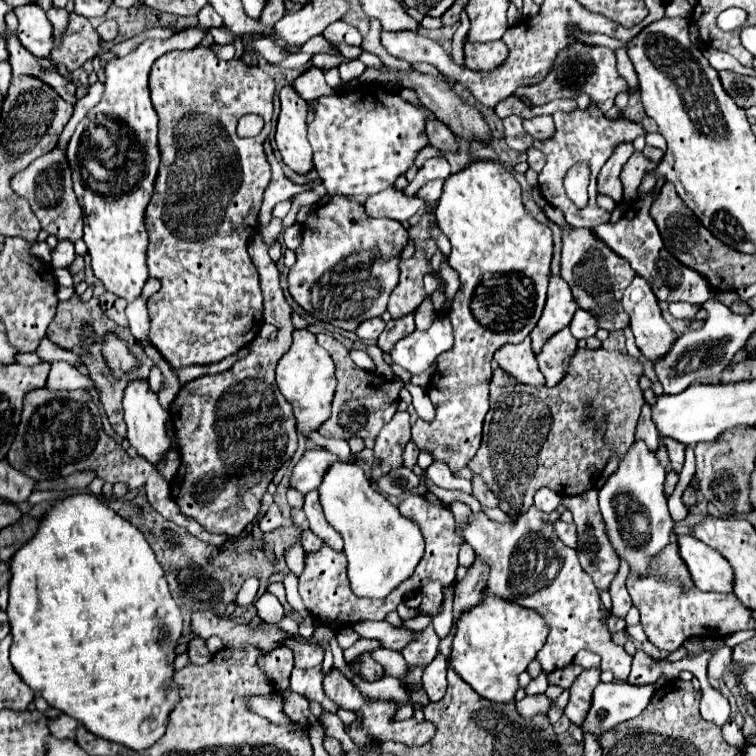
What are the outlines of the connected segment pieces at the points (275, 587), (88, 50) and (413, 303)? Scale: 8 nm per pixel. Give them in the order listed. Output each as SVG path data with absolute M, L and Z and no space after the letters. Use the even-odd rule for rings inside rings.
M276 582L276 583L271 584L267 590L273 595L277 596L278 600L284 606L286 612L290 612L293 610L286 600L285 589L282 582Z
M71 12L65 36L61 36L61 44L57 44L57 40L53 42L47 62L65 64L65 68L73 72L79 66L83 66L87 60L91 60L99 52L99 48L101 40L95 28L91 26L91 22L85 16Z
M415 254L413 258L401 262L399 284L391 292L387 304L387 312L391 314L391 318L401 318L419 308L419 304L427 296L423 290L423 276L427 272L431 272L431 266L423 254Z

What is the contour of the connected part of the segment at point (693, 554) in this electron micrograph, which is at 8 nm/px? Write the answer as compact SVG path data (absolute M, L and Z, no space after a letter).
M679 534L677 544L679 554L699 590L733 592L733 570L717 550L687 534Z

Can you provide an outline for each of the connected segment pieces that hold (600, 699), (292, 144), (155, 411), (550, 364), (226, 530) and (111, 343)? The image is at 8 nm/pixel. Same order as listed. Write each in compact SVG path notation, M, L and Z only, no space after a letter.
M609 682L599 684L593 692L593 704L589 716L585 716L585 724L581 724L583 732L605 734L617 728L621 722L633 720L639 716L655 694L655 686L631 686L627 682Z
M291 84L281 88L281 112L275 130L275 142L283 162L305 174L313 166L313 152L307 140L307 102L295 92Z
M129 380L123 392L123 410L125 410L125 424L127 424L127 440L137 450L139 456L147 458L153 466L159 464L161 456L169 450L171 440L165 434L165 422L169 414L161 408L157 394L149 388L147 380Z
M563 328L561 332L555 332L547 342L545 348L537 354L537 364L545 376L547 386L557 384L557 380L563 378L565 366L569 356L577 350L577 338L571 334L569 328Z
M255 234L249 240L249 256L259 272L261 278L261 292L263 292L263 318L267 324L279 326L279 336L275 340L263 340L257 336L251 342L249 356L239 360L233 368L215 374L215 376L201 376L181 388L173 406L171 406L171 420L175 430L175 440L181 456L181 466L171 480L171 498L179 506L185 516L195 518L207 532L211 534L227 534L237 536L241 534L257 516L259 502L271 484L279 466L283 466L297 450L297 430L295 430L295 416L289 402L281 396L275 384L275 366L279 358L291 346L291 332L295 330L291 324L291 306L287 304L283 290L279 286L279 270L275 262L269 258L267 244L263 242L261 234Z
M109 334L109 336L105 338L103 356L105 356L107 364L111 366L111 370L113 370L113 374L115 374L117 378L127 376L127 372L139 364L139 362L135 360L135 356L127 350L127 344L125 344L123 340L119 340L117 336L113 336L113 334Z

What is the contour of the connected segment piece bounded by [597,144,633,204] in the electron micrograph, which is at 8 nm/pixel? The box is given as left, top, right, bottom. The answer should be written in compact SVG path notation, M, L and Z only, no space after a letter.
M631 144L617 146L615 154L607 160L607 164L601 168L601 172L597 176L597 192L611 196L617 204L623 200L623 186L619 180L619 172L631 154L633 154Z

